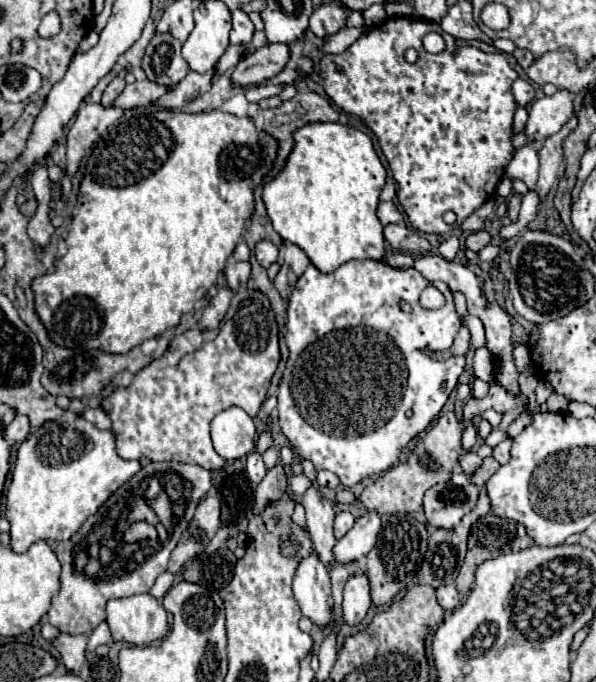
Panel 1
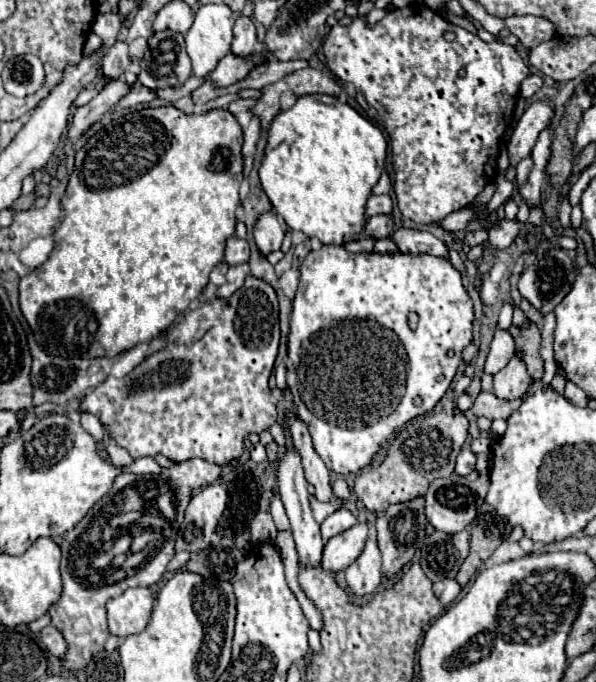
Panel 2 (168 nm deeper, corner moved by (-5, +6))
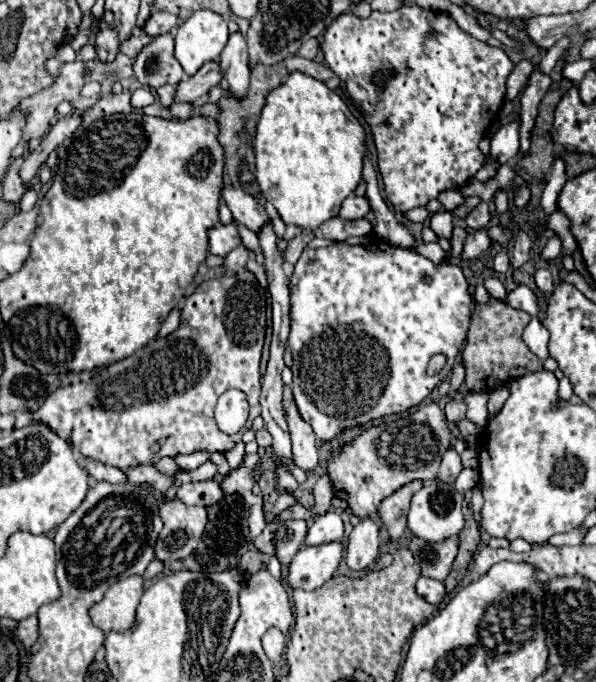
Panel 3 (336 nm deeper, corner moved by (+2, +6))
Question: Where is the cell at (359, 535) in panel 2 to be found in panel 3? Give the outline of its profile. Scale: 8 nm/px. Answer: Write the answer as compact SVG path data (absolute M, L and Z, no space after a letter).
M340 542L320 544L320 546L302 546L286 568L284 582L290 588L316 590L328 582L342 558L344 546Z

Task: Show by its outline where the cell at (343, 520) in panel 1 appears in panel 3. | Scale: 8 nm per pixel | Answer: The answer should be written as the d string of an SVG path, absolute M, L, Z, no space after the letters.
M328 510L326 514L318 516L314 520L314 524L308 528L304 544L318 546L318 544L326 544L326 542L336 542L342 538L342 534L344 534L342 518L334 510Z

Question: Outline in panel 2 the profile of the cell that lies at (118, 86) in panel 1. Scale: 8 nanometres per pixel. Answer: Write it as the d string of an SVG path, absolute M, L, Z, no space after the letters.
M117 42L115 46L109 48L107 56L101 60L101 70L109 80L117 80L127 70L129 62L131 62L131 56L127 50L127 44Z

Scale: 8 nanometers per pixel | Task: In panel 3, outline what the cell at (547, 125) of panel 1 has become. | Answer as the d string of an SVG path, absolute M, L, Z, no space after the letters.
M514 120L510 124L500 126L500 130L496 130L492 134L488 160L498 162L498 164L506 164L518 152L520 152L520 148L518 148L518 120Z

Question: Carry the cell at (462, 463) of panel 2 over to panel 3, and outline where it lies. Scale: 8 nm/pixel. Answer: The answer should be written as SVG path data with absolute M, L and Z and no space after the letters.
M448 448L442 456L442 462L440 462L440 470L438 470L438 480L444 482L444 484L454 484L456 476L460 474L462 470L462 464L460 464L460 456L456 454L454 448Z

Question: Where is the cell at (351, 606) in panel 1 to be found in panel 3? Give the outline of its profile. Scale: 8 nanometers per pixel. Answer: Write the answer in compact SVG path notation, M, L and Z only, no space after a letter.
M372 518L360 520L360 524L354 526L348 546L344 552L344 558L352 570L364 570L378 558L378 546L380 546L380 524Z

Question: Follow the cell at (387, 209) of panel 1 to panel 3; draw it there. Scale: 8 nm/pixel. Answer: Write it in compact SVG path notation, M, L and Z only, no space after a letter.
M348 196L344 200L344 204L340 206L340 218L344 220L360 220L364 218L366 214L370 212L370 206L368 206L368 200L366 198L358 198L358 196Z

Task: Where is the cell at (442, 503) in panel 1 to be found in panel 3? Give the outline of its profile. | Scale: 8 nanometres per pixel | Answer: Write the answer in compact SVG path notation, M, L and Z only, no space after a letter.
M438 480L426 482L420 492L412 496L412 508L408 514L408 528L414 536L428 540L428 542L440 542L450 536L456 536L464 526L462 516L462 494L448 484L442 484Z

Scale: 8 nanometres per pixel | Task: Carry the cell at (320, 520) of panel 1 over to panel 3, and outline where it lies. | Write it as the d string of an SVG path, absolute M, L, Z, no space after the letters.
M284 386L284 412L286 412L286 422L290 430L290 440L292 440L292 458L302 470L312 470L318 464L318 448L316 448L316 436L312 432L312 426L302 420L296 402L292 398L292 388Z

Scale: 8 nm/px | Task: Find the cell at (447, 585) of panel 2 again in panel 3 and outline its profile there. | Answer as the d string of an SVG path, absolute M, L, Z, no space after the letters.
M420 576L416 582L416 592L430 604L440 604L444 598L444 584L426 576Z

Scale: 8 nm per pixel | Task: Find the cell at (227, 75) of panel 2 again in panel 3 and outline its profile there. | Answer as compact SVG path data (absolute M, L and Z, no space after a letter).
M206 62L194 76L186 82L180 82L176 88L176 102L190 102L194 104L198 98L206 96L212 86L220 82L220 66L218 62Z

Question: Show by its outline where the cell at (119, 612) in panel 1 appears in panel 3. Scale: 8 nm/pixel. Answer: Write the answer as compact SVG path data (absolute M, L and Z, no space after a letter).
M128 576L112 584L104 598L88 610L92 622L104 632L124 632L132 628L136 606L144 592L142 582L142 576Z

